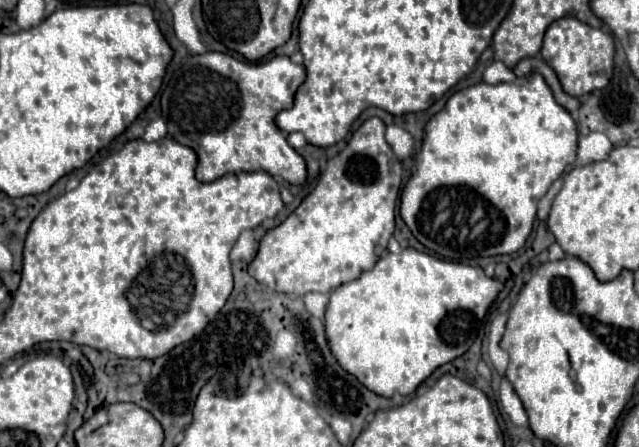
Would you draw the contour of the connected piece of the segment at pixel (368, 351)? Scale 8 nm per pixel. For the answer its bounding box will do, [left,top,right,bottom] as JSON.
[325,248,503,398]

